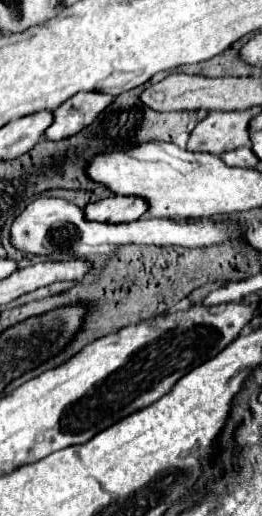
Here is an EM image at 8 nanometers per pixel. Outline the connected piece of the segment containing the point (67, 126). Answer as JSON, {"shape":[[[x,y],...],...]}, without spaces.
{"shape":[[[86,91],[70,97],[54,111],[54,123],[46,129],[46,137],[58,141],[76,135],[94,123],[94,117],[98,117],[110,103],[114,103],[114,99],[114,95],[102,95],[98,91]]]}

